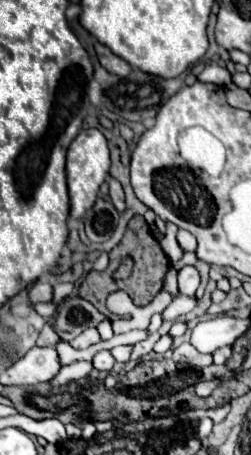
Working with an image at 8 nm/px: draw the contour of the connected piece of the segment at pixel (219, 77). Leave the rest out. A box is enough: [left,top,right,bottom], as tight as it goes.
[197,64,232,86]

